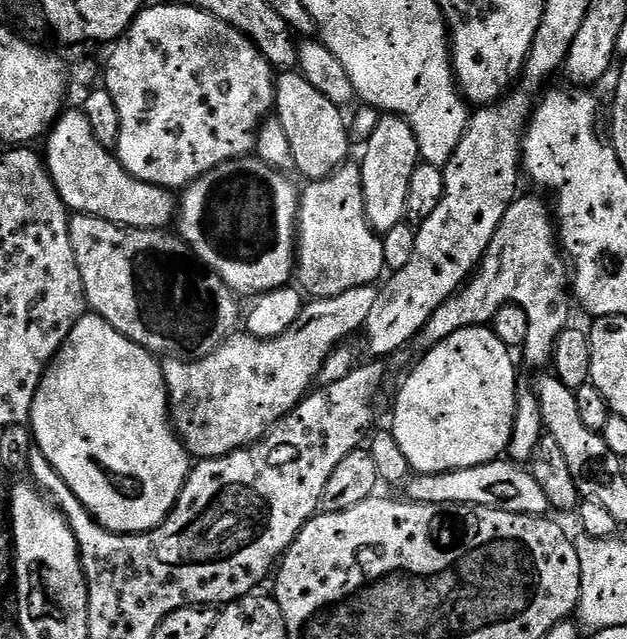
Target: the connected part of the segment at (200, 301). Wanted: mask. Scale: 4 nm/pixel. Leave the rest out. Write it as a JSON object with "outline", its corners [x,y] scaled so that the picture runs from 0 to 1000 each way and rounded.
{"outline":[[[115,333],[113,349],[110,351],[110,372],[116,376],[116,397],[123,401],[123,419],[129,419],[129,444],[136,451],[140,480],[144,480],[150,490],[159,491],[174,507],[180,507],[180,513],[187,513],[187,520],[193,520],[193,526],[212,532],[220,541],[228,541],[233,548],[239,548],[254,557],[309,563],[313,560],[324,560],[329,554],[338,554],[352,537],[376,521],[380,510],[375,509],[378,509],[380,504],[383,509],[384,504],[384,485],[381,491],[383,468],[373,454],[362,449],[359,438],[352,438],[341,426],[330,421],[330,418],[319,410],[317,402],[305,393],[305,387],[285,371],[284,365],[188,354],[174,344],[150,341],[145,335]]]}

